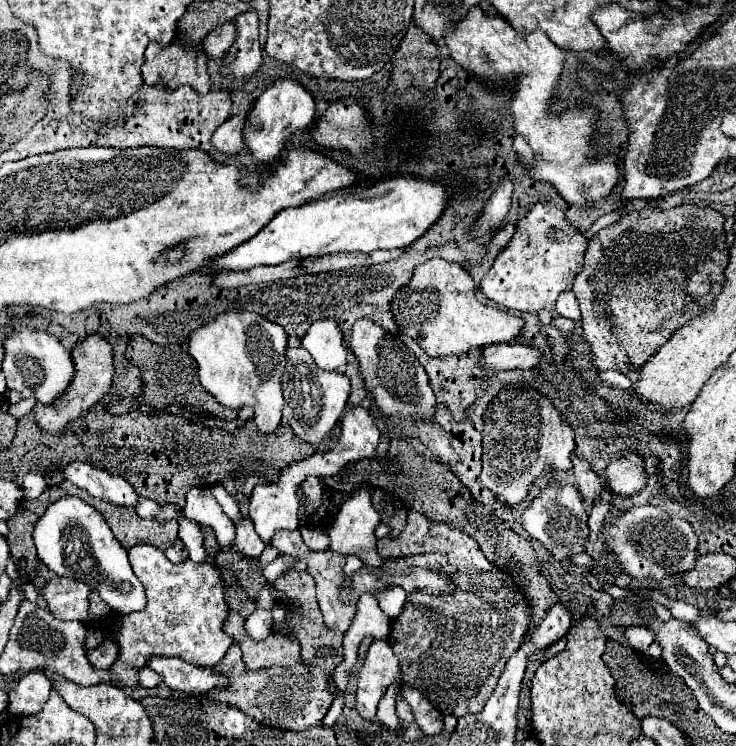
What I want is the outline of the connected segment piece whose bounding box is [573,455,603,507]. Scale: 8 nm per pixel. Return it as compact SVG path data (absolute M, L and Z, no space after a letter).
M573 455L573 473L575 473L581 497L591 507L591 503L595 503L595 495L599 495L599 491L603 491L599 477L593 475L593 471L589 469L589 463L585 463L577 455Z

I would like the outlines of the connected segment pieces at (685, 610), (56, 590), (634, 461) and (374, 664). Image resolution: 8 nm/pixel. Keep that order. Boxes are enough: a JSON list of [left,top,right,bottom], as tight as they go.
[[669,601,699,621],[43,577,91,621],[607,453,645,495],[355,641,399,726]]

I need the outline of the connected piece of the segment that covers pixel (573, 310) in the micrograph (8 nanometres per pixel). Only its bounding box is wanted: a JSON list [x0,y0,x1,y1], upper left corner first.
[557,291,581,321]

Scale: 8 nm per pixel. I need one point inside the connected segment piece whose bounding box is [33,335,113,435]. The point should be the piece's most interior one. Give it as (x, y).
(93, 378)

